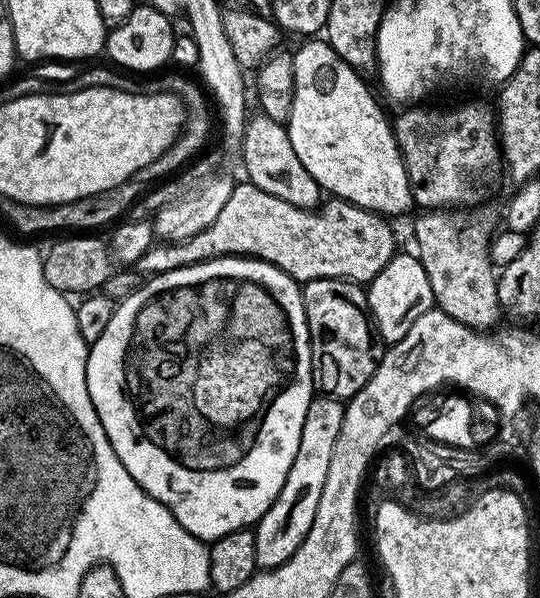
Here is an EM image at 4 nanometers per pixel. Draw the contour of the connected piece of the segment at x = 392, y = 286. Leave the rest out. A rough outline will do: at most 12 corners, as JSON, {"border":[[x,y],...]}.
{"border":[[404,250],[367,281],[368,314],[397,344],[434,307],[419,255]]}

